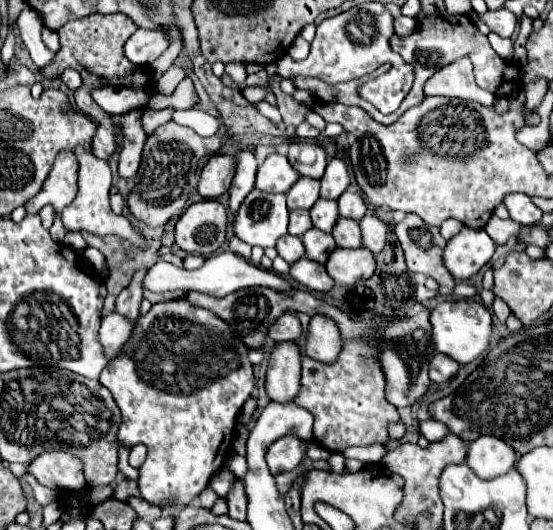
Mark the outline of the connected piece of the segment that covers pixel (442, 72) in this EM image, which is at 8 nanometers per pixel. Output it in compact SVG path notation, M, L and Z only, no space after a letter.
M462 57L452 61L450 65L438 69L424 85L424 95L444 95L444 97L458 97L464 101L478 101L486 107L494 105L496 97L490 91L484 91L476 85L472 73L472 61Z

